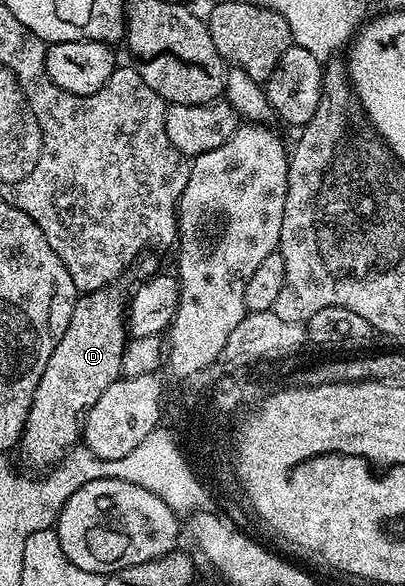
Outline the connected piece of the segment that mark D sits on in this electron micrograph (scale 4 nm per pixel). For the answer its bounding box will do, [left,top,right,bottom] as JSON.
[20,288,128,467]

